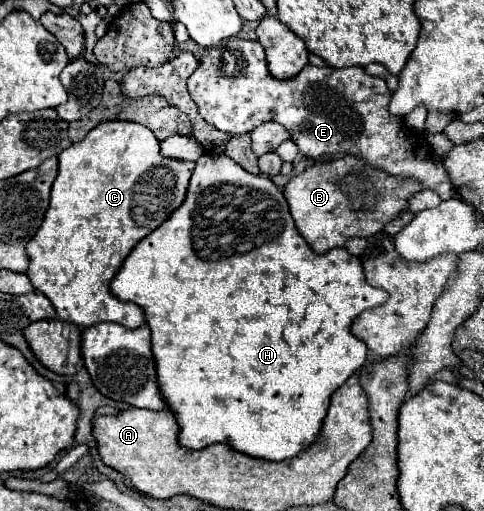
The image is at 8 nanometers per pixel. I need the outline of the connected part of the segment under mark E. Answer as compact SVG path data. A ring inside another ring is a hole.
M228 39L222 45L208 49L200 59L198 69L188 79L188 91L198 105L198 111L204 121L214 125L220 131L228 131L232 135L250 133L254 127L266 121L276 121L290 131L290 139L298 145L300 153L310 161L334 161L338 157L354 155L366 161L372 167L378 167L390 175L416 179L424 187L436 191L442 199L450 199L454 195L452 183L448 181L448 173L440 159L430 159L430 147L422 141L412 129L406 131L402 119L392 117L388 111L390 91L382 77L368 75L362 67L314 67L306 65L296 77L290 81L278 81L268 73L268 63L264 49L258 41L244 41L244 39Z

